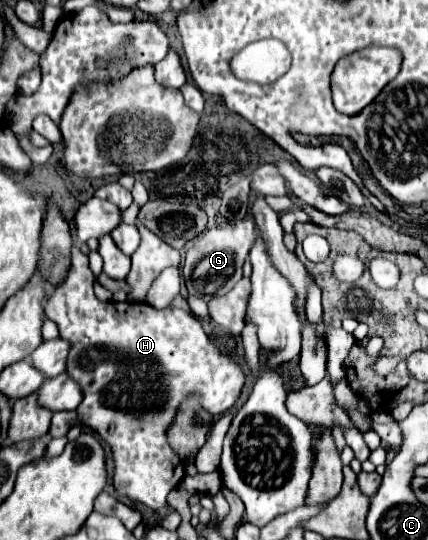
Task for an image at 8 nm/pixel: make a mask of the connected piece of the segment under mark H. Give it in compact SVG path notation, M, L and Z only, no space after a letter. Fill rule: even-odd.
M72 245L70 265L68 265L68 271L66 271L66 275L64 275L64 281L52 291L52 295L48 297L46 307L44 307L44 309L46 309L46 317L52 319L52 321L58 325L60 337L66 339L66 341L72 341L72 349L70 349L70 355L68 355L68 369L66 369L66 371L70 373L70 377L74 377L74 379L80 383L82 393L84 393L84 399L82 399L82 403L78 405L76 413L78 413L80 423L84 423L84 425L92 427L94 431L98 431L98 435L112 447L112 453L114 453L114 487L116 487L116 491L118 491L120 495L130 497L132 501L144 503L146 507L166 507L166 505L168 505L168 503L166 503L168 493L184 479L184 463L180 461L180 457L176 455L176 451L170 447L168 435L166 435L168 427L170 427L170 425L174 423L174 419L176 419L176 413L178 413L178 409L180 409L180 405L182 405L182 399L188 399L188 397L196 395L196 397L200 397L200 405L202 405L210 415L218 417L220 413L226 413L226 411L230 411L230 409L234 407L234 403L236 403L236 399L238 399L238 395L240 395L240 391L242 391L242 387L244 387L246 375L244 375L244 371L240 369L240 365L236 365L228 355L224 355L224 353L218 349L218 345L216 345L214 341L208 339L208 333L204 331L202 323L198 323L198 319L192 317L188 311L178 309L178 307L154 309L154 307L150 307L148 303L130 303L130 301L124 301L124 303L106 301L106 303L102 303L102 301L96 299L92 285L94 285L94 275L92 275L92 271L90 271L90 267L88 267L88 257L86 257L76 245Z

